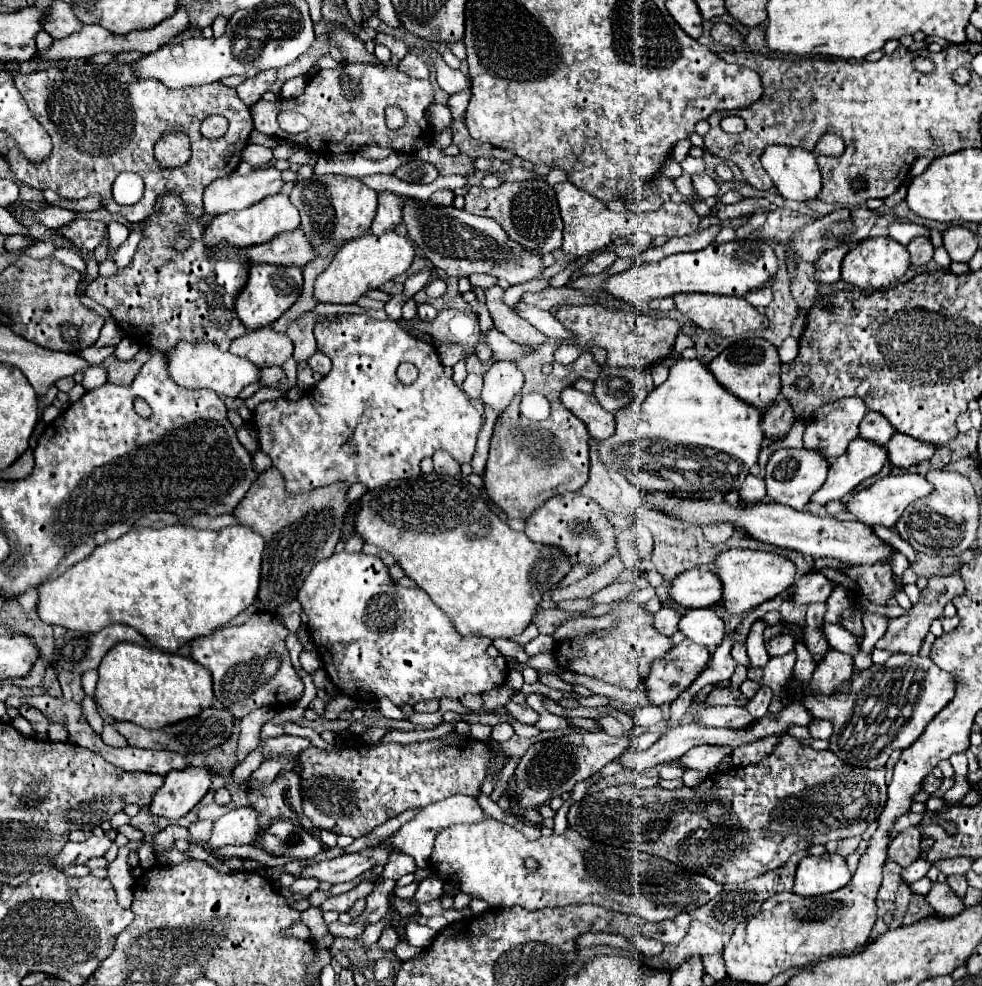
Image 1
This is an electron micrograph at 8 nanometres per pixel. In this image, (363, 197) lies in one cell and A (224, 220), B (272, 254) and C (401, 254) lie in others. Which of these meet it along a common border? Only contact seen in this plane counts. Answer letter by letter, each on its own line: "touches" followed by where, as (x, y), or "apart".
A: touches (297, 209)
B: touches (309, 239)
C: touches (359, 236)

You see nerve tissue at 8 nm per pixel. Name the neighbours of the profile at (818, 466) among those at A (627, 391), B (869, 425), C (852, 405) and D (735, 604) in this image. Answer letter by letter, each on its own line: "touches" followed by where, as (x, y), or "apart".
A: apart
B: apart
C: touches (818, 450)
D: apart

